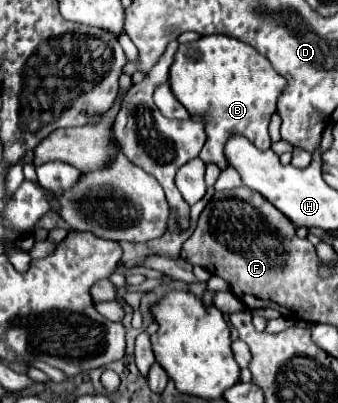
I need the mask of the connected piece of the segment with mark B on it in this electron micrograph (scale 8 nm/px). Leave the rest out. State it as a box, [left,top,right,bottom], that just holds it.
[170,35,288,169]

